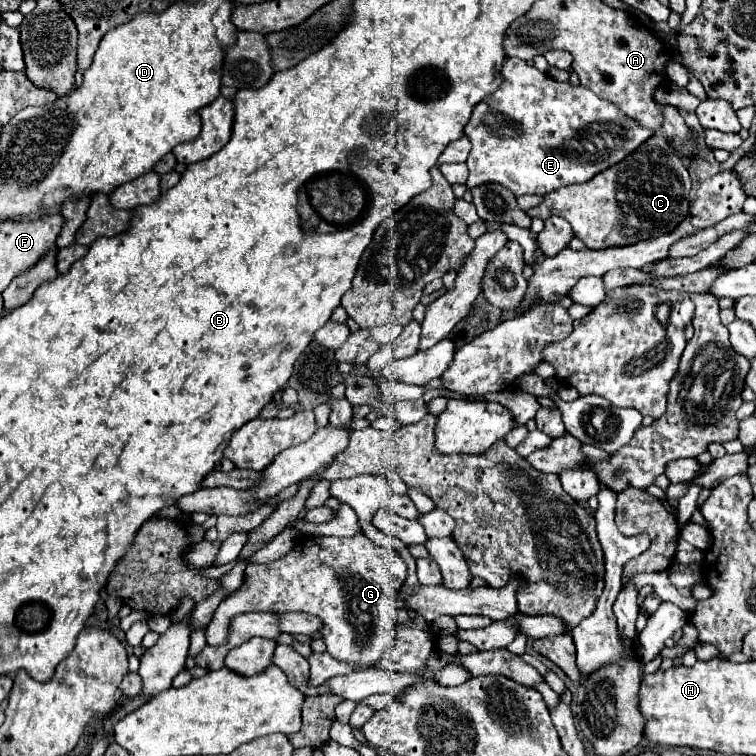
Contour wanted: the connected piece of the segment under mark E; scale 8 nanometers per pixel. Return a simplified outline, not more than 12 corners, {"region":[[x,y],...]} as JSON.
{"region":[[508,57],[474,107],[466,185],[546,195],[654,131]]}

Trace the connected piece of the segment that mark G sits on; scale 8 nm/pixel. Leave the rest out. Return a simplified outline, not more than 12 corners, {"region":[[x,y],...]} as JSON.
{"region":[[302,535],[250,563],[216,609],[208,645],[246,611],[306,611],[340,661],[394,643],[400,553]]}

